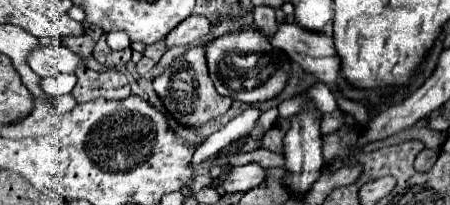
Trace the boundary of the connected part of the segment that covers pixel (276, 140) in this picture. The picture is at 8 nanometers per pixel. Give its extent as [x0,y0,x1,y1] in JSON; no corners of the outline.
[261,118,289,152]

